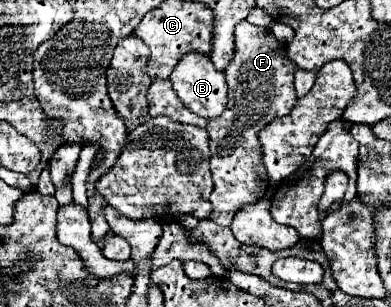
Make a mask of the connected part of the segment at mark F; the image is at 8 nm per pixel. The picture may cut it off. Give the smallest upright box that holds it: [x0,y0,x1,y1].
[208,20,298,226]

